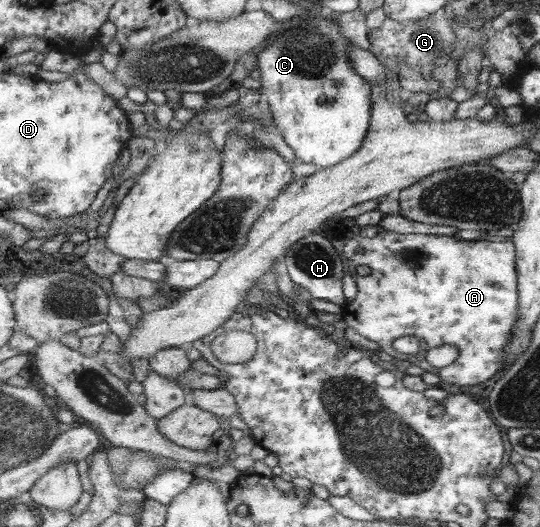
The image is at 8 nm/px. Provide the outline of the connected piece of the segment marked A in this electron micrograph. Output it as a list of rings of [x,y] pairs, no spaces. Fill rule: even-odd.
[[[378,226],[377,235],[372,238],[358,236],[344,246],[343,254],[348,259],[347,270],[360,292],[353,301],[344,306],[342,319],[347,326],[363,337],[376,342],[393,358],[409,360],[424,371],[438,374],[444,382],[458,387],[491,384],[504,366],[508,344],[514,340],[514,330],[520,310],[519,270],[517,269],[517,248],[511,240],[493,242],[490,240],[462,240],[454,235],[404,234]],[[358,266],[368,266],[370,274],[358,274]],[[402,336],[420,338],[422,346],[415,354],[403,354],[395,349],[395,340]],[[440,346],[456,346],[462,354],[449,367],[436,368],[427,361],[426,352]]]

